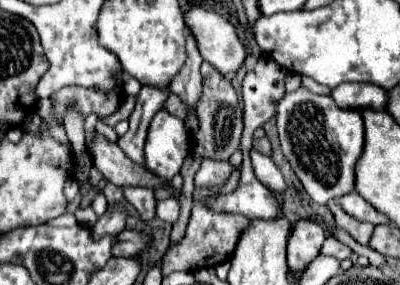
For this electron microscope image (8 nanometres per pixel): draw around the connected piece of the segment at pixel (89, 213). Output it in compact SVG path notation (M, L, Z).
M90 207L85 209L78 208L75 212L75 217L79 224L89 227L93 226L98 220L98 216Z

